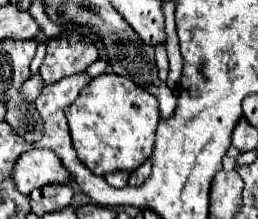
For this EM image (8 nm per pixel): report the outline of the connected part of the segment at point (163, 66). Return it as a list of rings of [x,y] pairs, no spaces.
[[[164,43],[156,45],[156,67],[158,67],[160,81],[166,81],[166,77],[168,77],[168,55],[166,55]]]

